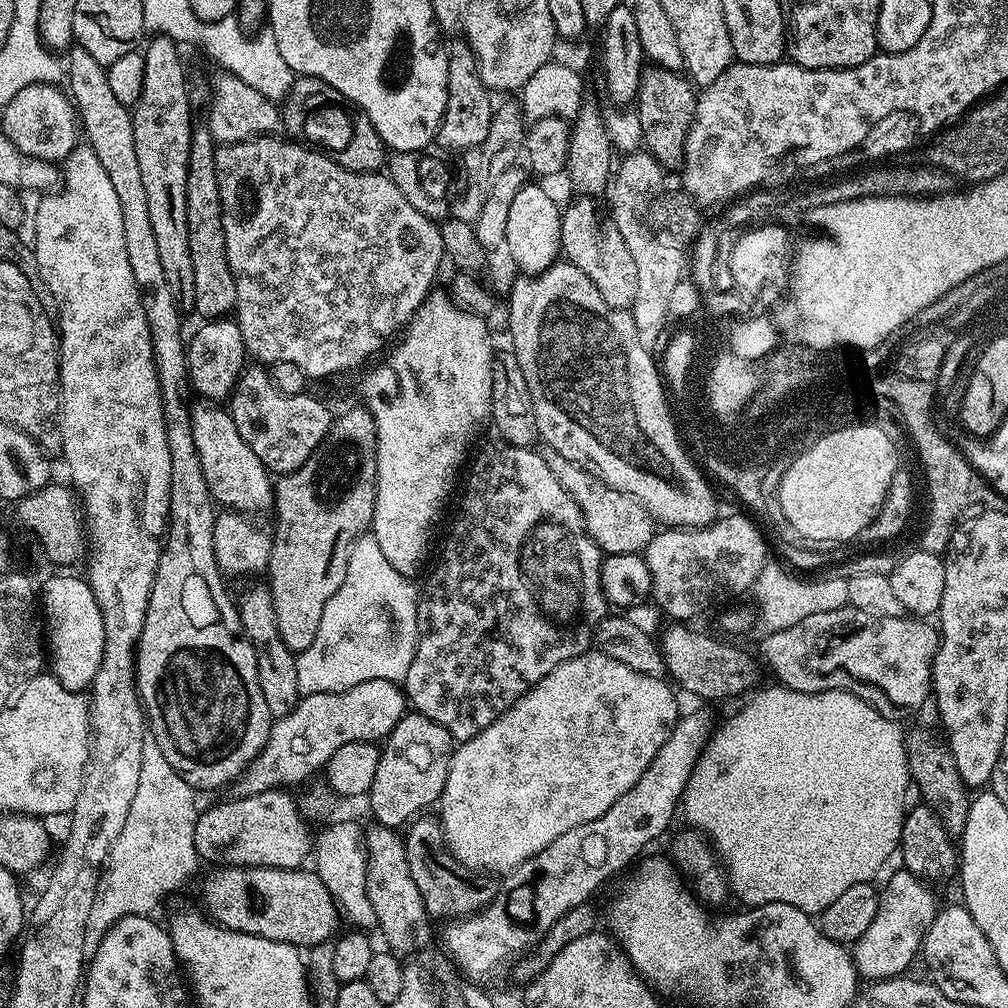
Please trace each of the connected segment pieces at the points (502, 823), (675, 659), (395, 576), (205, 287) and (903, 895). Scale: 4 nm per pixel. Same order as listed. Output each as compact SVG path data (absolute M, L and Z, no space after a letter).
M589 650L584 655L570 658L554 670L550 670L550 674L546 674L546 678L542 678L542 682L535 684L494 723L483 728L474 738L463 741L453 751L452 761L446 774L446 786L438 801L440 829L444 831L444 840L448 843L448 849L464 865L481 874L497 874L496 872L507 874L520 864L537 856L542 850L546 850L546 846L550 846L550 842L554 842L554 838L562 838L562 834L566 834L566 830L574 830L586 822L594 822L594 818L602 818L602 814L606 814L606 810L610 810L610 806L614 806L614 802L618 802L618 798L622 798L622 794L626 794L630 790L630 786L634 786L634 782L638 782L638 778L642 778L642 774L646 774L646 770L654 762L658 750L662 750L662 746L671 734L672 728L682 712L671 687L673 688L673 685L667 679L650 674L640 674L638 670L630 670L630 666L622 666L622 662L614 662L614 658L610 658L598 650Z
M680 622L668 627L670 628L663 629L665 632L658 642L665 671L670 676L672 674L671 679L677 685L680 683L690 695L701 696L704 700L724 700L727 696L740 696L748 691L751 693L761 683L762 664L753 653L752 657L750 653L743 652L724 640L715 640L704 632L695 632L690 628L692 626Z
M370 532L358 537L349 552L344 582L328 600L314 642L297 655L300 694L340 693L374 680L402 682L417 646L419 591L412 583L387 562Z
M196 126L186 170L186 230L190 230L190 262L194 262L195 315L204 320L227 317L236 306L236 283L226 258L226 230L222 230L222 198L218 194L216 149L207 127Z
M899 870L889 878L888 885L880 892L880 909L874 914L874 922L870 922L870 930L866 930L851 949L856 971L865 981L892 980L905 975L908 967L918 960L938 911L932 888L929 881L905 870Z

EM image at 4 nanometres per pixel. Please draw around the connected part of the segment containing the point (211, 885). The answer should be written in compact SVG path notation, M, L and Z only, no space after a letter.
M217 867L204 880L203 907L217 924L235 932L294 944L304 950L311 944L327 945L337 935L336 923L341 922L342 913L330 890L323 885L322 878L315 871L304 871L303 867Z

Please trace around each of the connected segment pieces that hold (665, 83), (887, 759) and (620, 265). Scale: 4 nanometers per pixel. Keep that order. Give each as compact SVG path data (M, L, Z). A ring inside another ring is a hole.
M655 66L645 69L641 75L641 85L636 99L636 113L645 149L661 163L666 170L683 163L685 142L689 128L696 118L697 91L679 73Z
M783 686L771 687L761 687L741 712L730 717L721 728L719 725L715 729L714 735L694 766L693 773L690 774L682 801L682 816L688 819L687 823L691 827L700 829L712 841L726 869L731 891L738 899L745 900L745 905L786 902L786 906L798 906L798 910L803 912L819 914L842 894L846 894L850 886L875 881L880 867L895 852L897 855L901 847L900 835L906 813L904 799L908 796L908 786L910 788L906 736L905 733L900 733L895 719L885 716L862 698L849 692L841 692L838 688L831 688L828 692L799 692Z
M576 198L569 208L561 211L562 238L560 250L567 263L578 266L594 286L602 289L602 302L611 308L631 309L637 293L638 273L633 255L623 241L622 235L611 222L603 224L596 213L597 201L592 198Z

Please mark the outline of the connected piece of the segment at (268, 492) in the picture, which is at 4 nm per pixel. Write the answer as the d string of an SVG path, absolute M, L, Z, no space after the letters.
M208 402L197 403L192 410L192 429L198 458L202 458L202 474L206 474L206 486L210 486L217 505L245 514L269 511L273 507L273 477L238 434L231 412Z

